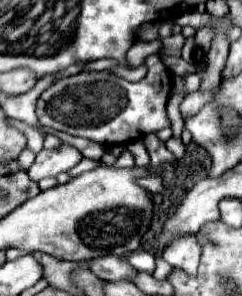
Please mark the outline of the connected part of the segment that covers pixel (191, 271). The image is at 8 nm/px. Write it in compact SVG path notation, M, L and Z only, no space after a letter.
M186 236L178 238L178 242L172 242L162 256L172 268L184 270L188 276L196 276L198 270L198 260L200 260L200 246L196 236Z

